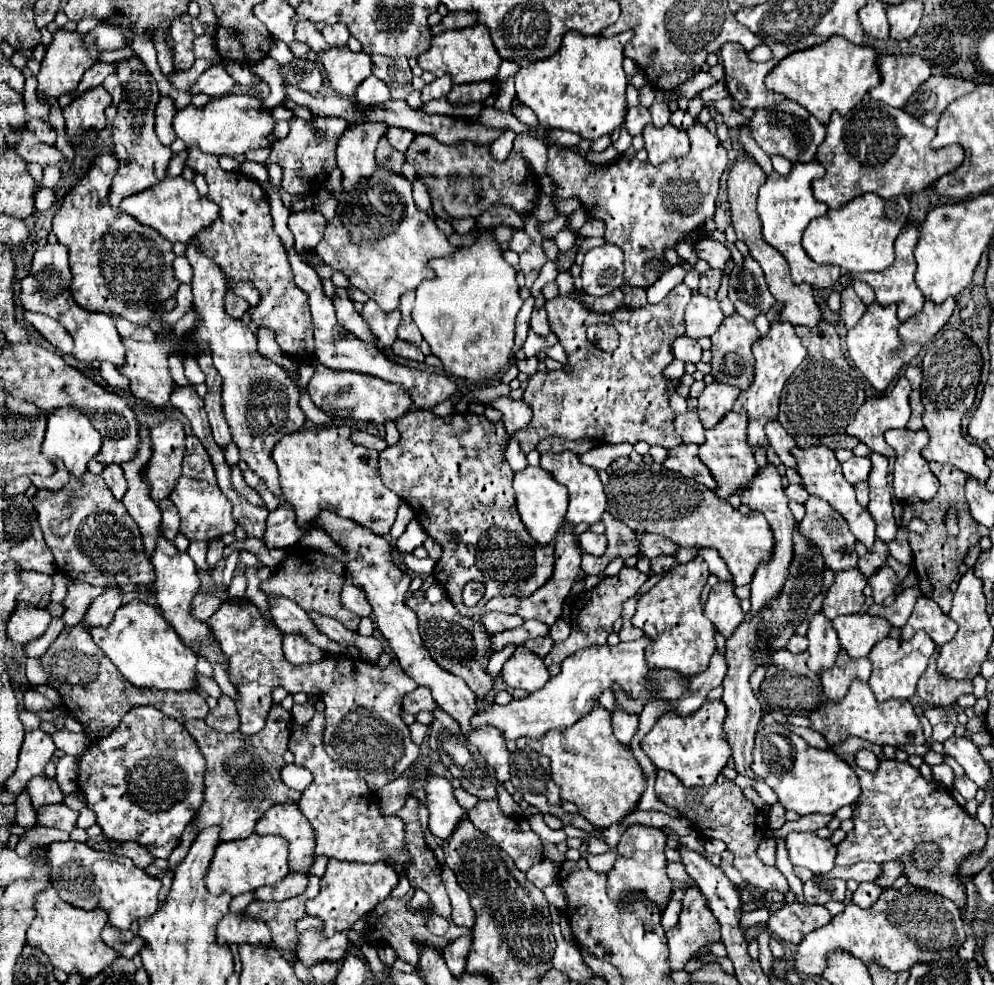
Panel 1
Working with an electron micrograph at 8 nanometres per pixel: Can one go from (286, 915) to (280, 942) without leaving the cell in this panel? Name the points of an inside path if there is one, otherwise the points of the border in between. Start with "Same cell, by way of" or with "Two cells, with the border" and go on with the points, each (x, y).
Same cell, by way of (281, 929)

